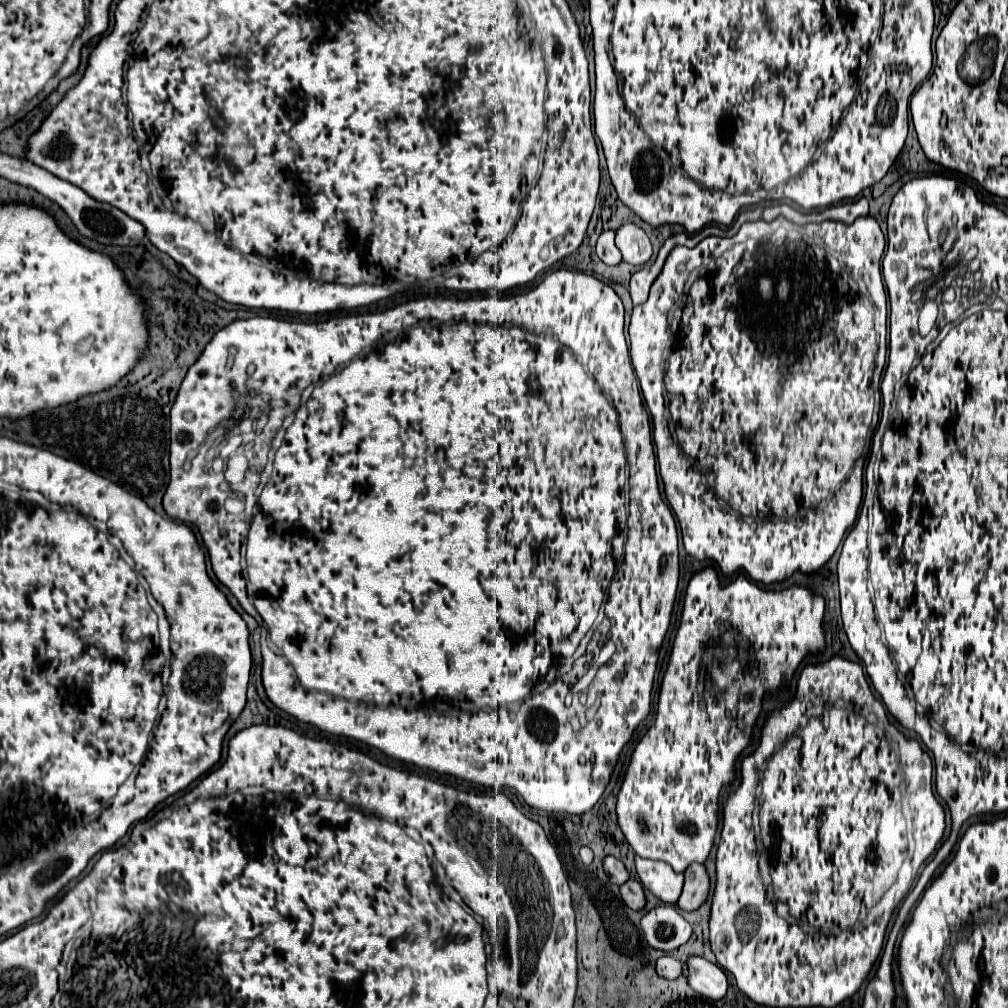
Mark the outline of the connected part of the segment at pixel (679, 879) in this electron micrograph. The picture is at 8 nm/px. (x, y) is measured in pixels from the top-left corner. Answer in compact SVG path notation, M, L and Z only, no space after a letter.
M636 856L634 862L642 886L662 902L674 904L676 898L680 896L684 874L676 874L670 866L666 866L666 862L644 860L640 856Z

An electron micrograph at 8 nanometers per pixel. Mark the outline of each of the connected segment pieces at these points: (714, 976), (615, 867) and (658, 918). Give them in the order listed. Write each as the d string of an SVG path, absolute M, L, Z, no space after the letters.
M688 956L686 964L684 964L684 976L686 976L690 988L706 998L720 1000L726 994L728 980L726 980L726 974L722 972L722 968L718 968L716 964L708 962L700 956Z
M606 856L604 858L604 870L608 872L608 878L610 878L610 882L614 882L614 884L622 884L624 880L628 880L628 870L624 868L624 864L618 860L618 858L614 858L614 856Z
M662 904L646 912L640 920L640 928L642 928L644 940L652 948L658 948L664 952L678 948L692 934L690 924L670 904Z

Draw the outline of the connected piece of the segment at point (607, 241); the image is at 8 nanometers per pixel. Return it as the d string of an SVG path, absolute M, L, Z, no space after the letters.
M606 230L600 234L600 238L596 242L596 254L604 264L610 264L610 266L614 266L622 260L620 252L614 244L614 230Z

